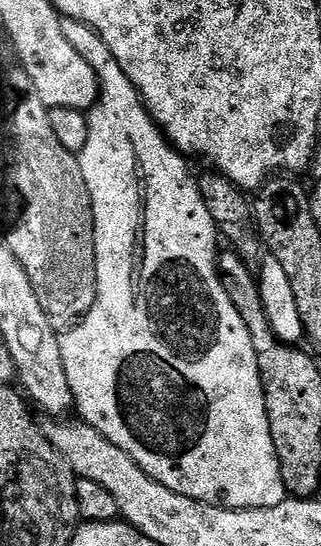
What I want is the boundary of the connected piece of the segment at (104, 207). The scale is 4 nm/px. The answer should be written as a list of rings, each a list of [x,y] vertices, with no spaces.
[[[70,17],[61,18],[63,35],[67,35],[67,43],[91,63],[101,88],[97,102],[88,110],[89,134],[87,147],[79,154],[83,179],[87,183],[87,191],[93,204],[95,219],[95,259],[97,260],[97,298],[95,307],[78,325],[66,329],[60,334],[63,351],[63,367],[67,367],[67,381],[71,387],[71,395],[80,420],[93,429],[98,429],[115,447],[127,451],[139,467],[151,479],[163,483],[163,487],[171,487],[179,495],[187,495],[196,501],[208,505],[219,505],[222,509],[266,509],[275,507],[287,499],[285,484],[281,478],[279,458],[275,451],[275,443],[271,439],[271,427],[267,419],[265,406],[265,388],[261,382],[259,363],[255,359],[255,347],[251,343],[251,334],[247,331],[247,323],[243,323],[235,303],[223,291],[221,277],[217,273],[217,254],[219,252],[219,230],[211,219],[211,211],[207,211],[207,203],[203,203],[201,186],[198,178],[193,177],[184,156],[178,153],[158,125],[153,116],[145,109],[136,87],[123,75],[123,67],[115,63],[115,55],[107,48],[107,43],[87,23]]]

